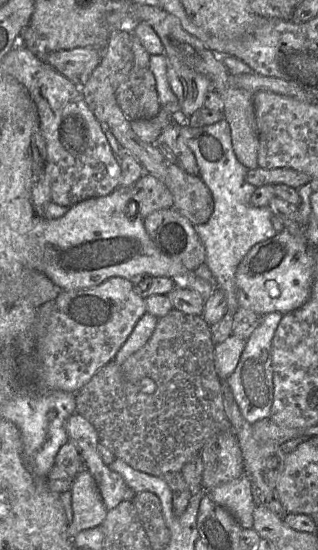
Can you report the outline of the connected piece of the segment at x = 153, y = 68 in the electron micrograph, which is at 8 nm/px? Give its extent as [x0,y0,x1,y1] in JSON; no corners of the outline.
[149,55,277,313]

